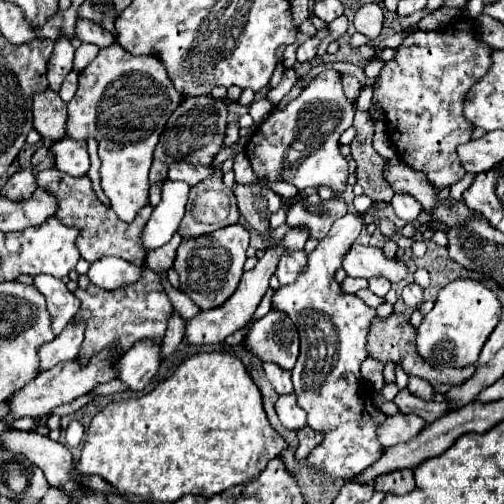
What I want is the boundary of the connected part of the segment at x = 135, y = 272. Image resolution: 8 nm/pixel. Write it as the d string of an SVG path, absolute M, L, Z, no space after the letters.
M108 256L102 262L90 264L90 270L86 272L86 276L92 284L106 288L106 290L136 284L140 274L142 274L140 266L134 266L134 264L130 264L122 258L114 258L114 256Z

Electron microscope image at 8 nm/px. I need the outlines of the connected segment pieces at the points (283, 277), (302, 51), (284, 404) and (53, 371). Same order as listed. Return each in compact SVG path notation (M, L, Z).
M292 252L292 254L284 254L280 258L278 270L276 270L276 278L280 280L280 284L292 284L298 274L306 268L306 252Z
M314 36L314 38L308 38L304 44L300 44L298 48L298 62L312 62L316 58L316 50L318 50L318 44L320 44L320 38Z
M286 394L278 398L276 414L288 430L300 430L306 424L306 412L296 404L294 394Z
M98 352L98 356L94 356L94 360L90 360L90 364L86 364L86 368L82 368L82 364L78 364L78 358L76 358L76 360L68 360L66 364L58 364L46 372L40 372L30 384L26 384L26 388L18 390L8 400L12 410L4 422L12 422L14 418L22 418L22 416L30 416L30 418L48 416L52 412L52 408L68 404L68 402L76 400L78 396L92 392L94 386L114 380L114 364L116 362L106 360L106 352Z

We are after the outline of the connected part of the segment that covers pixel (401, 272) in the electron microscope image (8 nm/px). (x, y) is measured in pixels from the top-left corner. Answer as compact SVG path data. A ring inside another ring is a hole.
M354 244L346 252L342 260L342 268L352 278L372 278L372 276L386 276L392 284L406 278L406 266L394 258L388 260L380 248Z

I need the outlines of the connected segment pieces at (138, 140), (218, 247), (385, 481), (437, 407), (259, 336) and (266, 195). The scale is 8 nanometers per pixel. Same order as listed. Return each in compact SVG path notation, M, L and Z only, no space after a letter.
M112 44L108 48L102 48L92 64L88 64L78 74L78 92L72 102L68 102L68 136L74 140L86 140L94 138L98 142L98 156L102 160L100 178L102 178L102 190L112 202L112 210L118 214L120 220L132 222L140 208L148 204L148 172L152 166L152 152L156 148L158 136L164 130L166 120L170 114L178 108L182 100L182 94L174 88L170 82L164 66L154 56L134 56L120 48L120 44Z
M232 224L232 226L226 226L226 228L220 228L220 230L214 230L210 234L204 234L204 236L198 236L196 240L192 238L182 238L182 242L196 242L196 250L192 248L186 248L186 246L180 246L178 248L178 254L176 254L176 272L180 276L180 284L184 288L184 292L202 308L202 310L212 310L212 308L218 308L222 306L232 294L234 290L238 288L238 282L242 278L242 266L246 262L246 250L248 250L248 228L244 228L242 224Z
M404 468L398 472L388 472L376 480L376 490L392 494L408 494L414 488L414 470Z
M406 388L398 392L398 396L394 398L394 404L398 406L398 410L402 414L418 414L428 424L438 418L438 414L434 414L434 412L448 412L448 404L446 402L432 402L432 400L426 402L426 400L410 394Z
M270 310L250 328L244 346L260 360L292 370L298 358L298 330L282 312Z
M234 184L234 196L236 196L236 204L240 214L244 216L244 220L258 232L262 232L264 238L268 238L268 218L270 214L274 214L280 206L282 206L282 198L268 190L268 188L260 188L260 186L242 186L242 184Z

